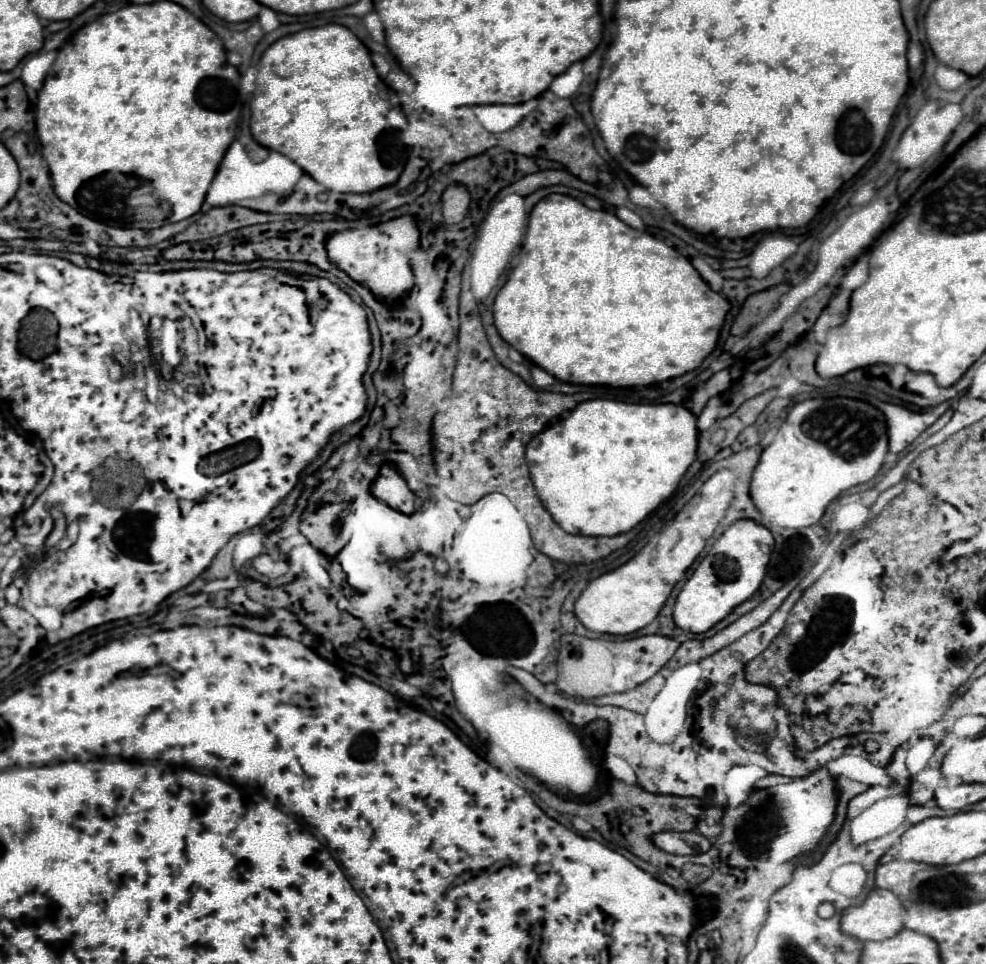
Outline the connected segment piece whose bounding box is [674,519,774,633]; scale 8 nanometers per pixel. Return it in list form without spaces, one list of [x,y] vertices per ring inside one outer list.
[[[740,519],[730,525],[682,587],[674,605],[674,623],[688,633],[704,633],[722,621],[736,605],[750,599],[760,587],[772,547],[774,537],[764,525],[752,519]]]

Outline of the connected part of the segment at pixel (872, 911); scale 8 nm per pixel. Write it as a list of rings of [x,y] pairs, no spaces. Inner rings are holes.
[[[874,889],[862,905],[842,913],[842,931],[860,941],[890,939],[902,929],[900,897],[888,889]]]

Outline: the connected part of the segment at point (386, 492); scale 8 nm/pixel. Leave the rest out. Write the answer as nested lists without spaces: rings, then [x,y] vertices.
[[[384,463],[378,471],[378,477],[372,481],[370,495],[376,497],[378,501],[386,503],[390,509],[398,513],[414,513],[416,505],[416,495],[414,491],[406,485],[406,479],[394,465]]]

